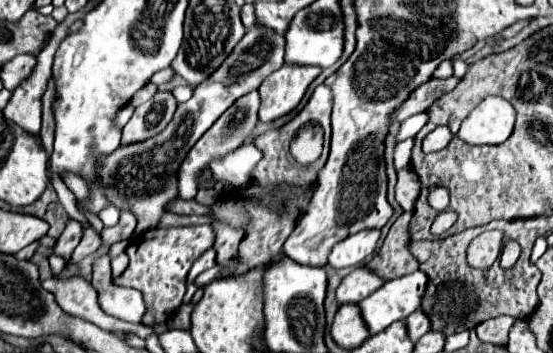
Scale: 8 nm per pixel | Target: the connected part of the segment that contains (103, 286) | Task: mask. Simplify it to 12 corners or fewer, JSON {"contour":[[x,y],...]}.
{"contour":[[111,259],[93,262],[93,288],[105,314],[141,324],[143,296],[115,286]]}

